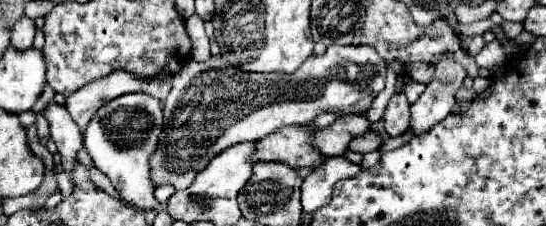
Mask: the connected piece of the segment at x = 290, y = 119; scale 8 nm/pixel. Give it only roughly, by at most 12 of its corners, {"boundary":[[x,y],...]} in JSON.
{"boundary":[[330,45],[290,75],[186,63],[172,75],[154,183],[230,145],[366,111],[386,63]]}

